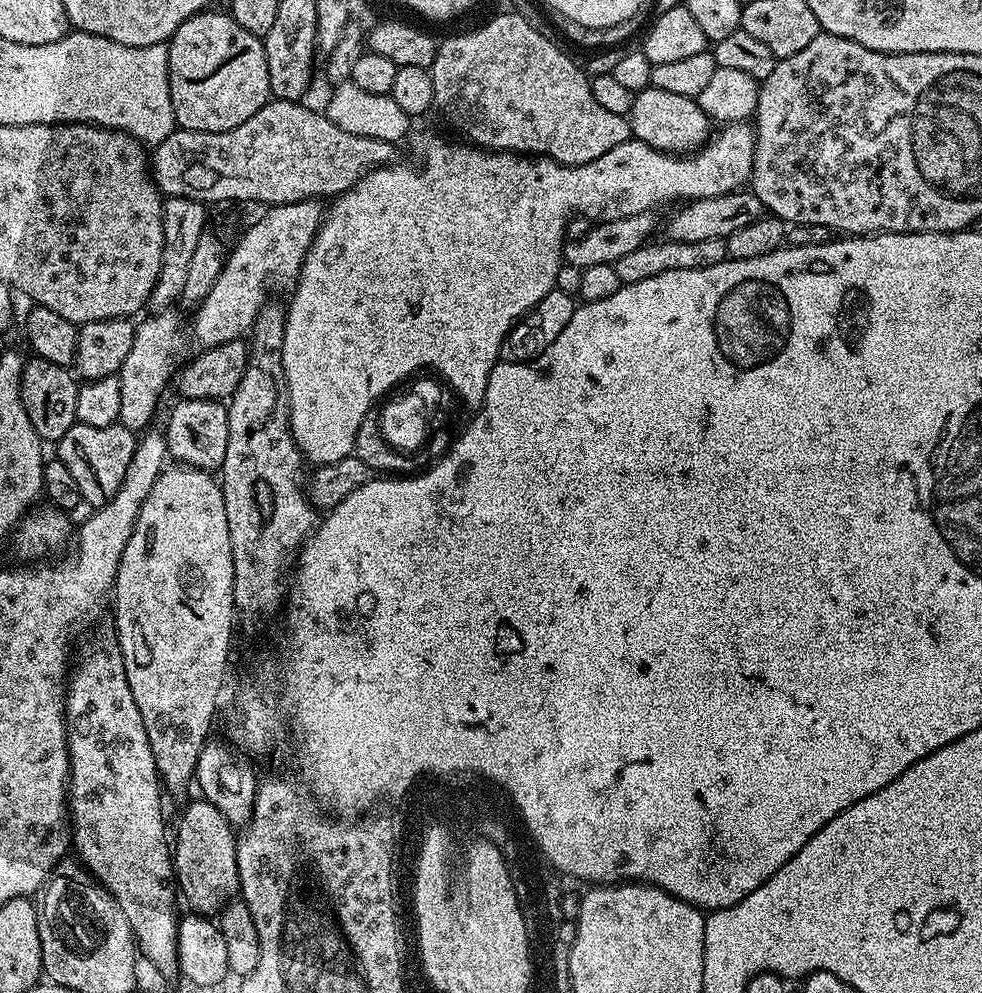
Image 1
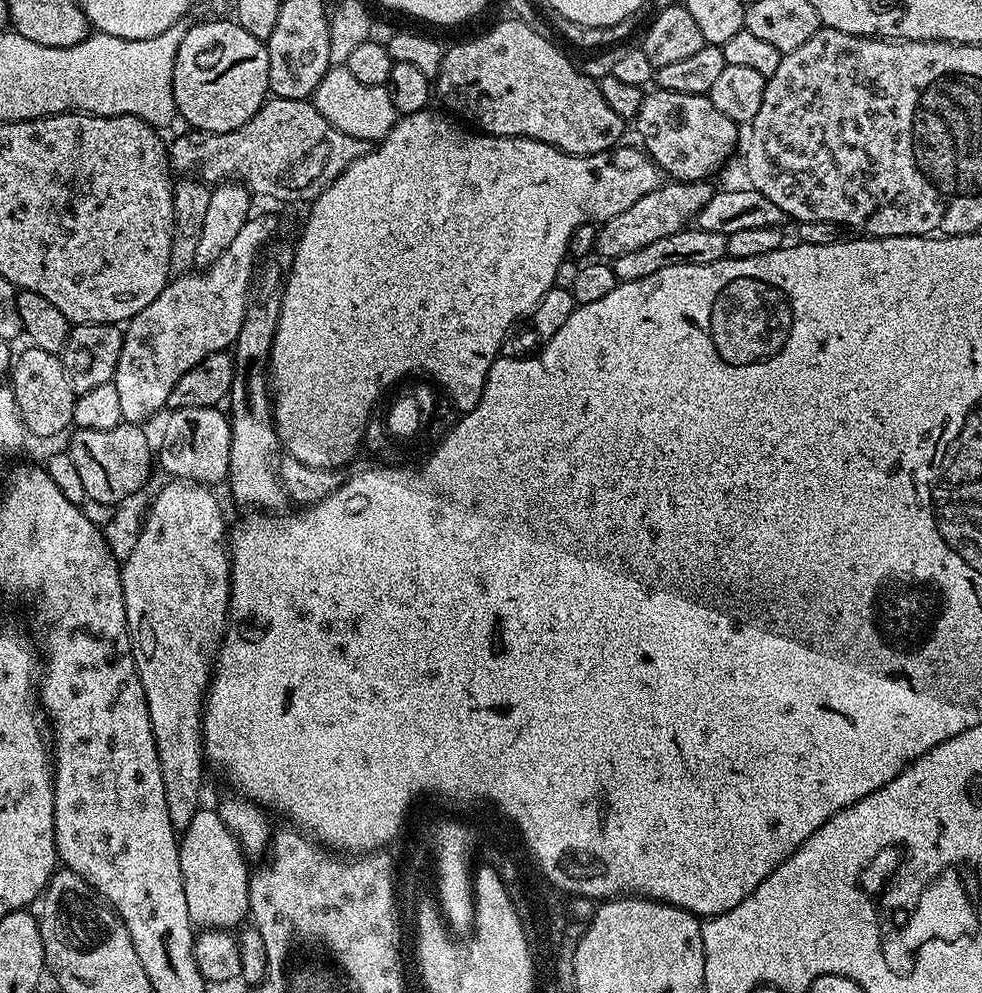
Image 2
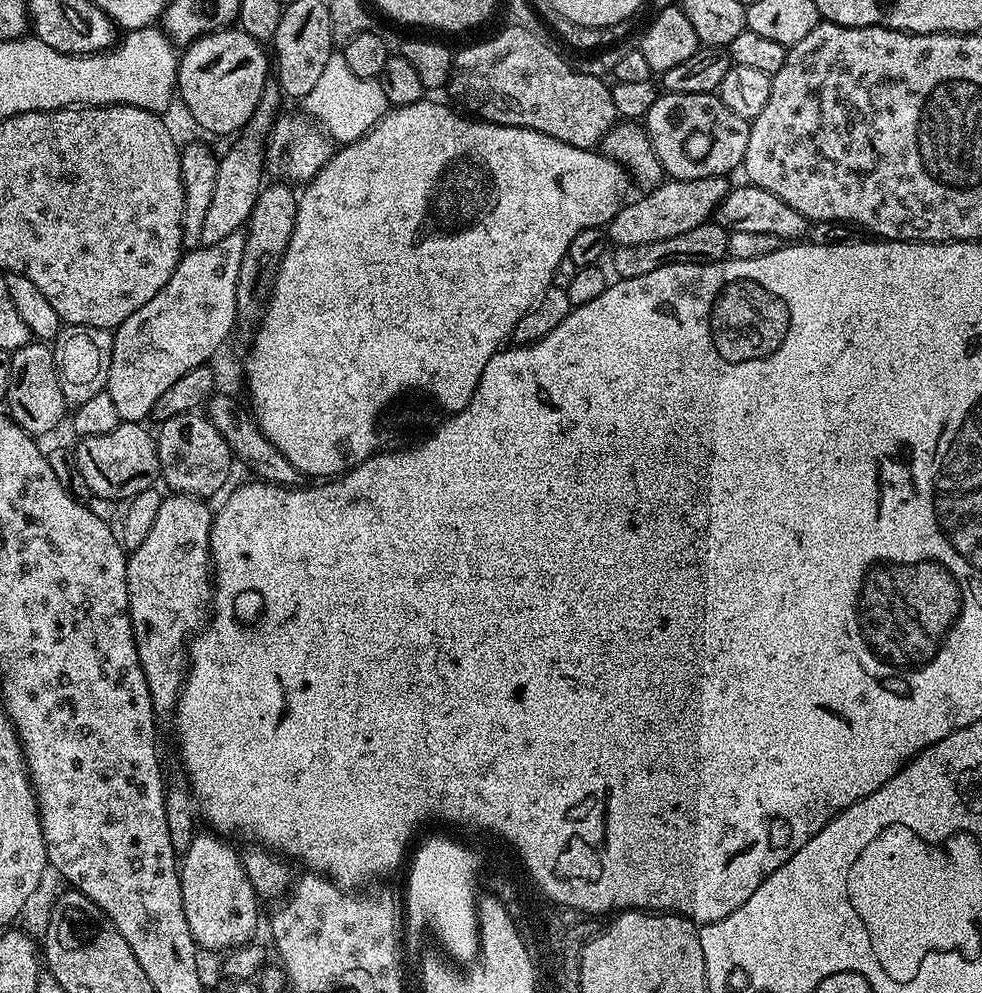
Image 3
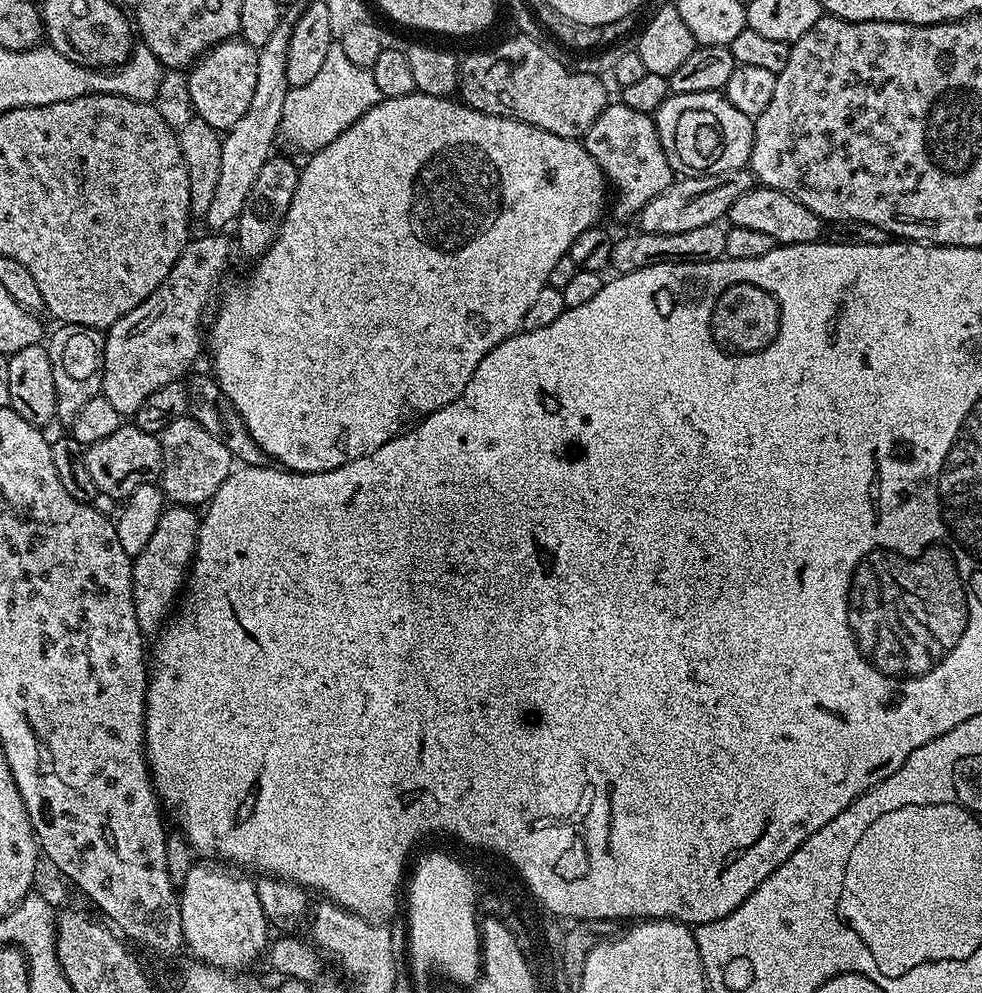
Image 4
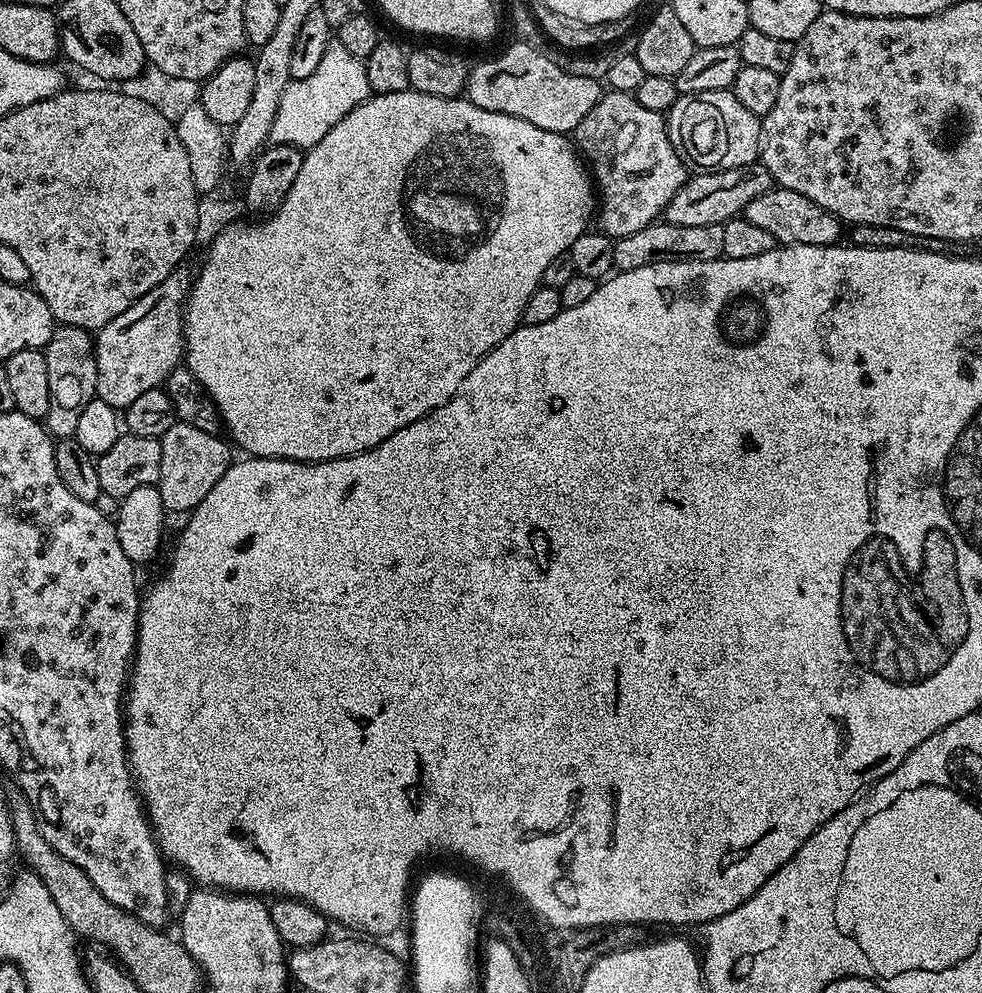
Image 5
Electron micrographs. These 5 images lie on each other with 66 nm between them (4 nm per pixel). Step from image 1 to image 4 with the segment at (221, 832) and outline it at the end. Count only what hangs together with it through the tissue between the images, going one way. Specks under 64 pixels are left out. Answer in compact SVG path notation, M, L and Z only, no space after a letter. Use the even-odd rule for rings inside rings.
M196 862L193 863L190 874L186 874L186 882L184 887L179 889L178 899L180 902L180 913L182 914L182 934L184 935L184 943L187 951L192 951L197 961L212 964L215 968L223 968L225 970L248 970L252 964L252 960L261 959L262 953L269 947L270 944L270 925L266 914L262 914L262 902L258 902L258 894L256 893L256 880L250 878L247 880L247 875L241 874L239 871L233 870L231 867L225 866L220 862Z

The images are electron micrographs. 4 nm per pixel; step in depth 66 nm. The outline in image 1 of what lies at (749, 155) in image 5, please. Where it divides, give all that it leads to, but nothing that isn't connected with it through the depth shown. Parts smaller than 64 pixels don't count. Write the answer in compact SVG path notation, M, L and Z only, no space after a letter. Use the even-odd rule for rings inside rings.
M651 86L633 95L632 109L628 111L626 119L635 139L641 140L654 150L669 154L691 154L697 148L703 148L714 128L713 121L708 119L695 98L670 94L666 90L658 90Z

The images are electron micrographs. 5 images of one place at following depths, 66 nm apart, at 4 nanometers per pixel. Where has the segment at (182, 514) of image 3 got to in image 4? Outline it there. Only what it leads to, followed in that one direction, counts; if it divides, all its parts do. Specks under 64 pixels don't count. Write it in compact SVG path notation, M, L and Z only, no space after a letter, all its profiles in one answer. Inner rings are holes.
M188 506L165 507L158 518L158 526L154 534L150 534L150 542L146 542L146 546L133 559L134 606L138 626L145 634L155 633L161 627L162 621L173 611L185 587L192 558L196 555L196 535L201 521L201 517L197 513L195 516L192 512L195 511ZM172 603L174 603L173 608Z

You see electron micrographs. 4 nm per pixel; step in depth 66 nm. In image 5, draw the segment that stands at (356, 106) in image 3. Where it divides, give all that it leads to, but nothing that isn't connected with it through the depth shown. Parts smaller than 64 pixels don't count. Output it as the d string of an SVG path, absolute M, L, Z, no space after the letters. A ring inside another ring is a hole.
M339 42L328 44L314 74L301 80L292 79L286 86L282 102L278 102L278 114L274 114L274 126L270 126L268 144L289 144L301 150L314 147L354 110L354 106L367 100L371 92L364 61L350 54Z

